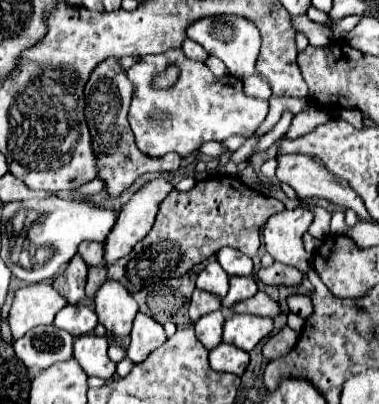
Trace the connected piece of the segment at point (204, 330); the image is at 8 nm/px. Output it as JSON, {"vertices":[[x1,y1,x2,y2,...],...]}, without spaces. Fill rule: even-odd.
{"vertices":[[215,311,209,315,203,315,195,321,195,333,197,339,205,345,205,349,215,349,221,343,221,331,223,331,223,313]]}

